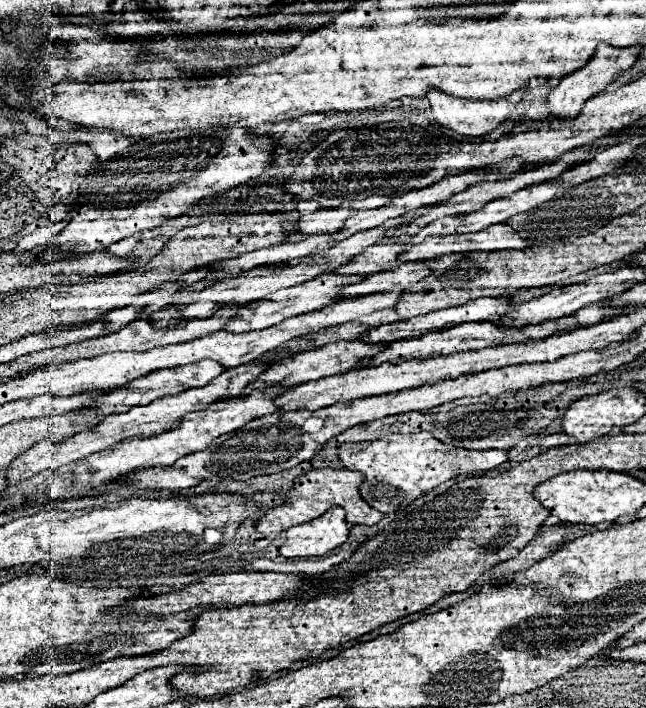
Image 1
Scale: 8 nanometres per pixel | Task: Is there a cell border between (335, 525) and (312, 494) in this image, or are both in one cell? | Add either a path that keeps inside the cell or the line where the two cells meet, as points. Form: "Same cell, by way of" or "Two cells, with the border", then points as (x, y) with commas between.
Two cells, with the border (282, 534), (295, 525), (302, 525), (316, 519), (333, 505), (338, 505), (346, 511), (346, 521), (351, 527)

